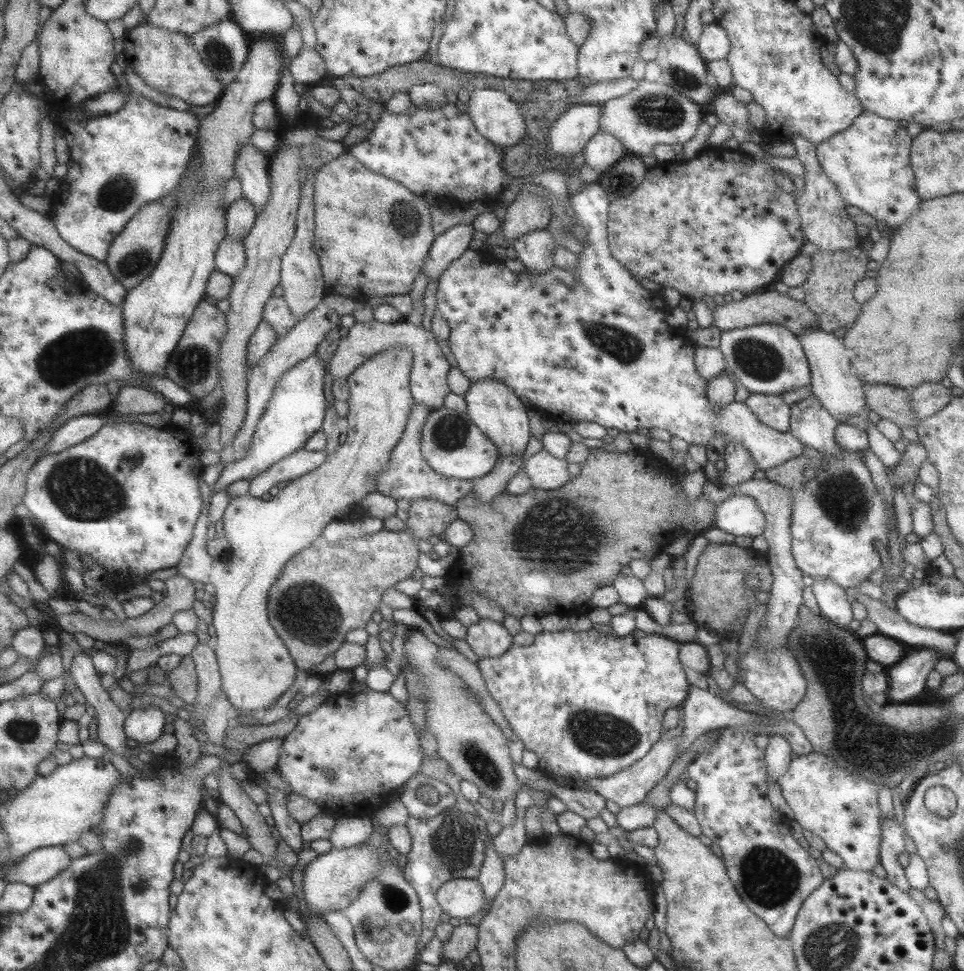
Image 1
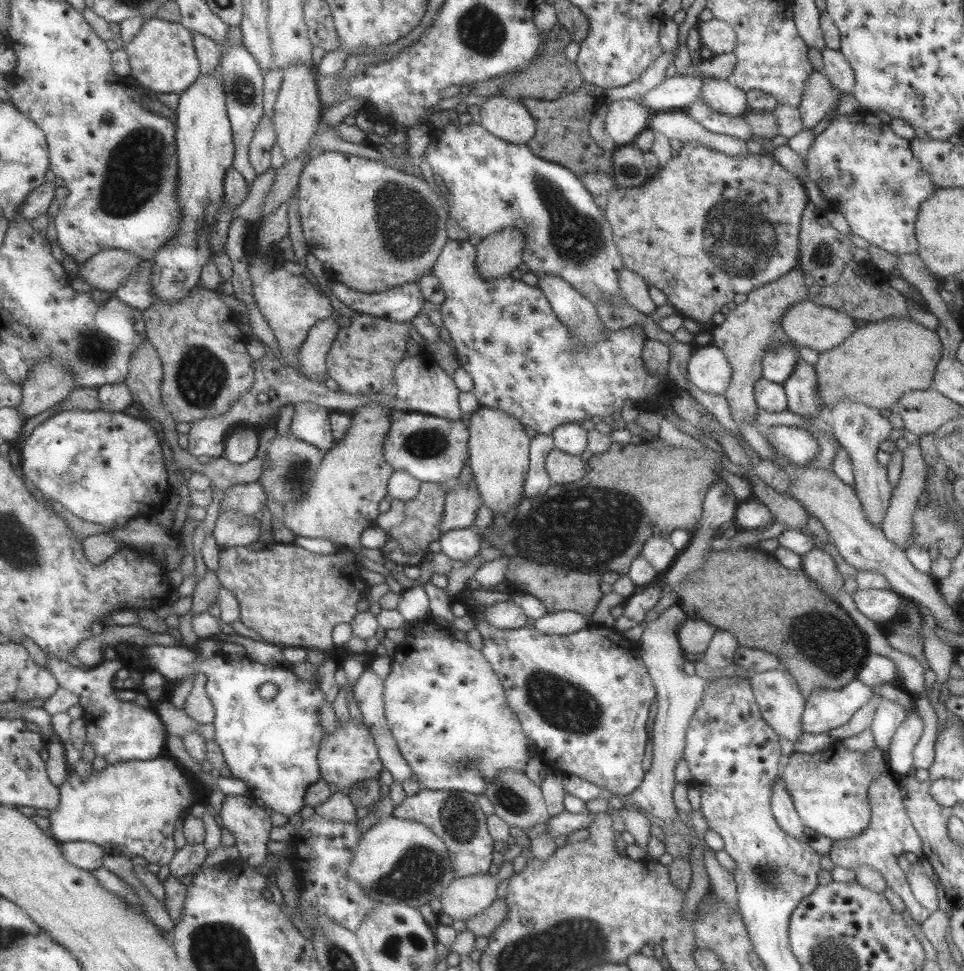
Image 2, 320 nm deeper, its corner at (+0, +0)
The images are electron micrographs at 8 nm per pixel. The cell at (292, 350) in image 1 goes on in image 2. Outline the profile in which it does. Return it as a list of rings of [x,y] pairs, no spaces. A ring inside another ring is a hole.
[[[243,426],[233,430],[225,439],[223,458],[233,464],[243,464],[256,456],[258,449],[257,427]]]

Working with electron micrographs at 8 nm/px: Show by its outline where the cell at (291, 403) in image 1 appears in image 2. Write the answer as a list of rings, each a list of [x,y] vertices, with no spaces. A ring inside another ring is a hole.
[[[296,402],[290,422],[295,438],[327,452],[335,443],[330,431],[328,414],[331,410],[315,406],[311,402]]]

